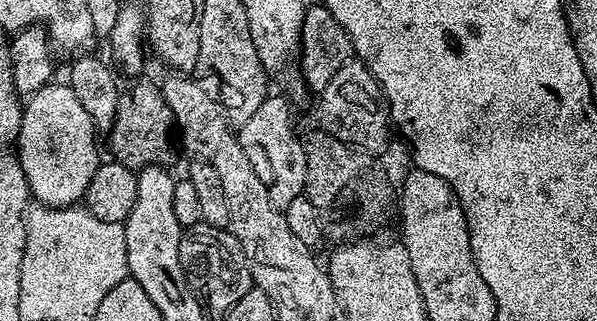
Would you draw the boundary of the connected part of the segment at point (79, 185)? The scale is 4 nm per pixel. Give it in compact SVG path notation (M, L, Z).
M53 82L27 97L23 109L16 149L33 197L46 208L79 205L102 163L96 149L98 133L94 122L90 122L90 114L86 114L86 106L78 102L67 82Z

